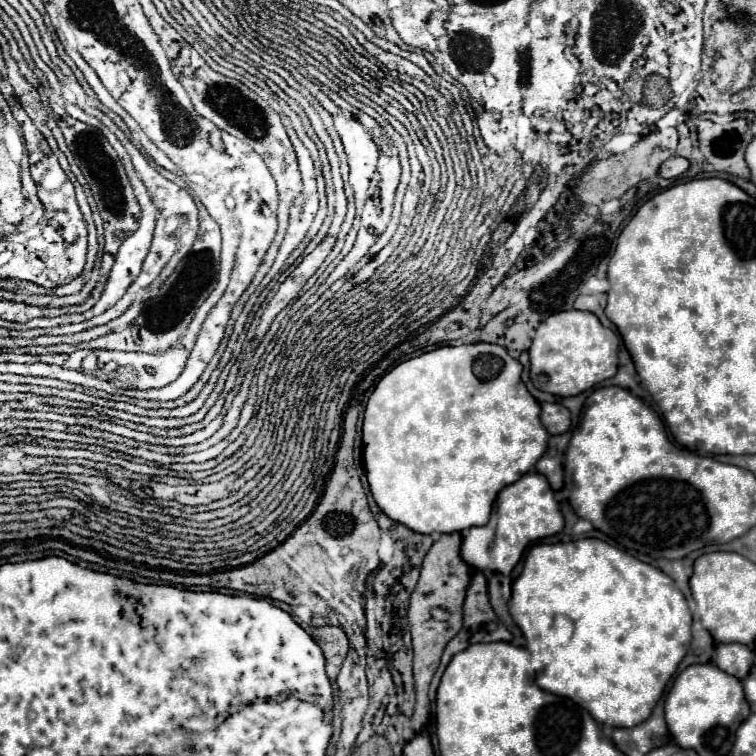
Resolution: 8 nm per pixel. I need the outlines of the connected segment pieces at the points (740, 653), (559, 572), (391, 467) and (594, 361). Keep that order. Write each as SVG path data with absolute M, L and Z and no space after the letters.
M717 644L713 662L727 674L743 680L755 664L755 656L753 650L745 644Z
M583 538L571 540L571 542L557 542L557 544L535 544L529 550L529 554L525 556L521 576L512 585L512 596L508 607L511 618L521 628L526 640L526 645L521 646L521 648L525 648L531 654L531 668L533 668L535 684L541 690L553 692L557 696L571 698L573 702L579 700L577 704L581 708L589 710L589 714L599 724L617 726L617 728L631 728L631 726L637 726L637 724L641 724L643 720L649 718L653 706L661 698L667 682L673 678L673 674L675 674L679 662L683 660L683 656L685 656L685 652L689 648L689 642L691 642L691 634L681 634L681 630L685 630L685 618L691 618L691 612L689 612L689 606L685 602L685 596L679 592L675 582L667 574L663 574L659 568L655 568L651 564L645 564L645 562L625 554L623 550L613 548L611 544L597 538Z
M484 342L467 344L467 346L439 346L431 352L425 352L421 356L415 356L397 364L391 372L387 372L377 382L373 394L367 400L367 408L363 416L362 442L365 476L377 506L393 522L401 522L403 526L409 526L411 530L417 530L419 534L433 534L433 532L449 534L449 532L461 532L473 526L487 524L491 508L493 508L493 500L497 498L499 490L505 488L507 484L513 484L523 474L527 474L537 464L537 460L545 454L549 434L539 422L539 412L541 412L539 402L527 392L521 380L521 364L515 358L511 358L503 346Z
M567 310L551 314L541 322L533 344L529 348L531 358L531 382L535 388L555 396L577 396L595 384L615 376L617 372L619 336L605 328L595 314Z

